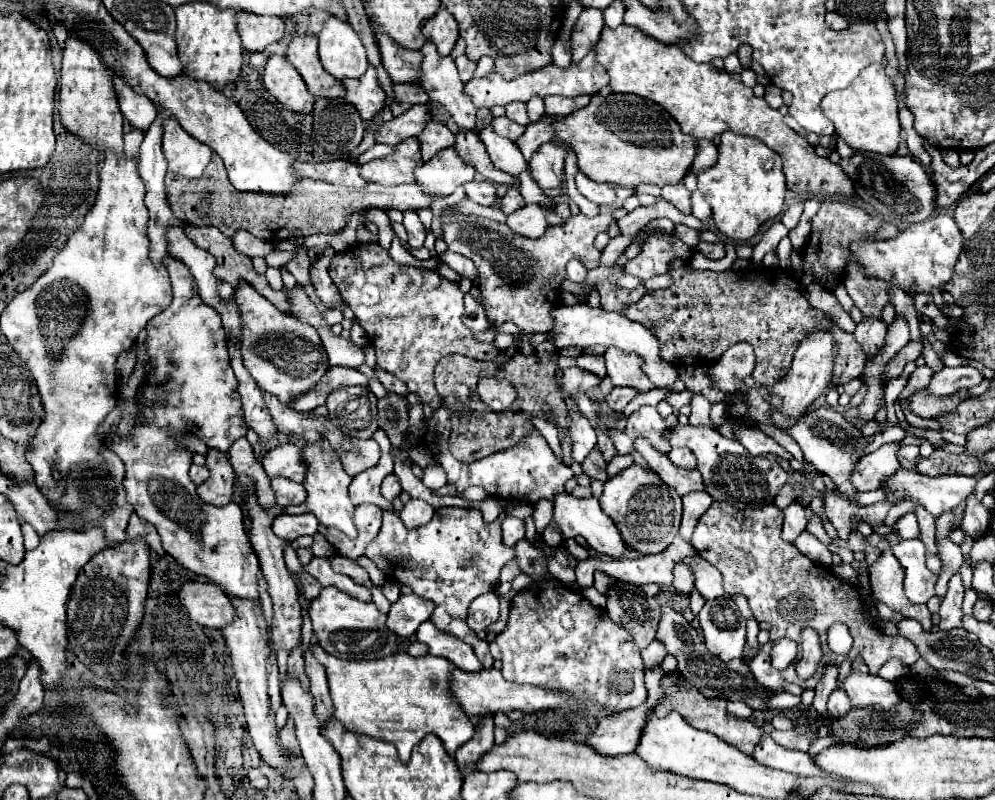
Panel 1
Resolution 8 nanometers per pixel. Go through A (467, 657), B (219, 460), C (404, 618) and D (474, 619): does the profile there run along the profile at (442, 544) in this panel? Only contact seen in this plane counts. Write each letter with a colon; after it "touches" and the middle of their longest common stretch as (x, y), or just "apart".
A: touches (459, 639)
B: apart
C: touches (429, 599)
D: touches (469, 606)

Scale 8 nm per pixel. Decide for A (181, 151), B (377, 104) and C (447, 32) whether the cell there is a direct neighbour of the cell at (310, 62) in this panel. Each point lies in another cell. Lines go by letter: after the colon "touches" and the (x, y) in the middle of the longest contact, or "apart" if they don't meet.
A: apart
B: touches (345, 88)
C: apart

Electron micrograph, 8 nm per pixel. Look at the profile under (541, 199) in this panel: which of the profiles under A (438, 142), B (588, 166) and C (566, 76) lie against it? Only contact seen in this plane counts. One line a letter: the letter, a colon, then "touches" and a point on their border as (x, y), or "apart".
A: apart
B: apart
C: apart

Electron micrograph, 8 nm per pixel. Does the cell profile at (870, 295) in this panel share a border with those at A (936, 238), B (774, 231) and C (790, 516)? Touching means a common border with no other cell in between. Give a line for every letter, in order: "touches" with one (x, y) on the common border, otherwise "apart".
A: touches (870, 275)
B: apart
C: apart

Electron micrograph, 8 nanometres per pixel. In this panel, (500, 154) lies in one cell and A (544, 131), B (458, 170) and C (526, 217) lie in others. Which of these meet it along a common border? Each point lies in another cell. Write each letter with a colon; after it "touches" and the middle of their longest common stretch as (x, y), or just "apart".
A: touches (521, 153)
B: apart
C: apart

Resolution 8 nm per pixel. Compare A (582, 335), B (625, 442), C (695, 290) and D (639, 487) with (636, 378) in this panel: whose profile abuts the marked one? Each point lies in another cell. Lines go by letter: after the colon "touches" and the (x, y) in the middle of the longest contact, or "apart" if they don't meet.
A: touches (638, 358)
B: apart
C: apart
D: apart

